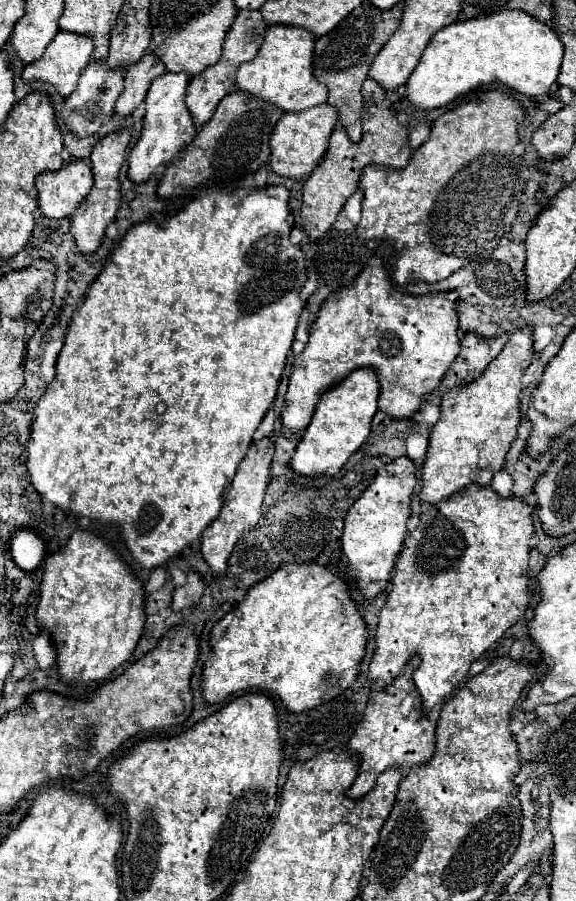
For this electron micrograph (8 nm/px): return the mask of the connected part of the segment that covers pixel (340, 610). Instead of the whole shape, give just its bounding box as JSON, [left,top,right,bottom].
[202,563,366,715]

